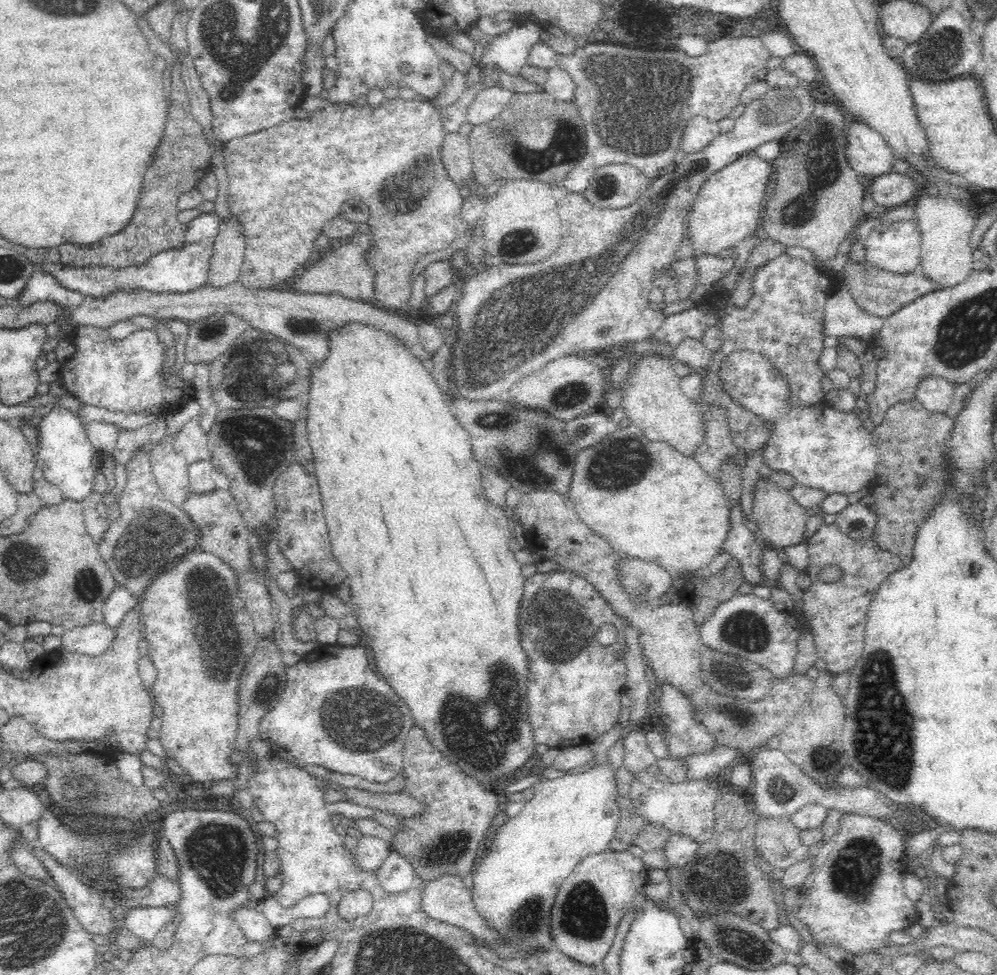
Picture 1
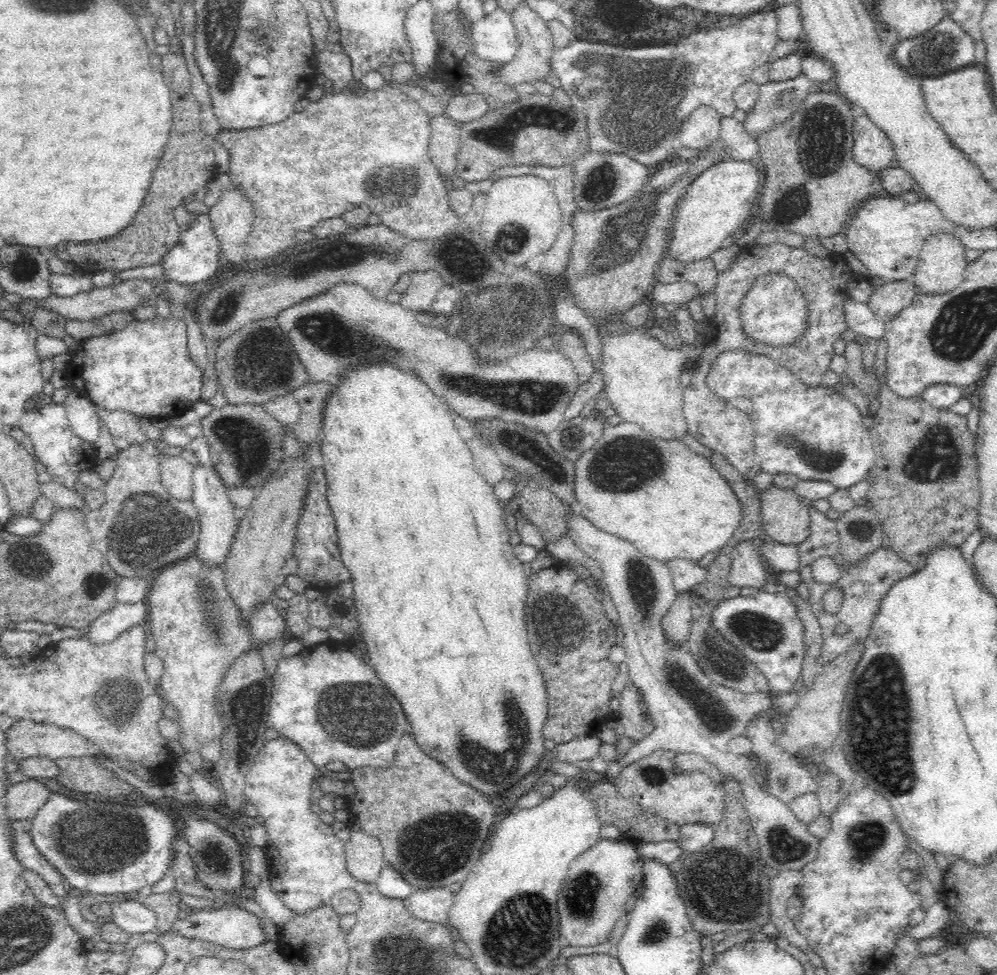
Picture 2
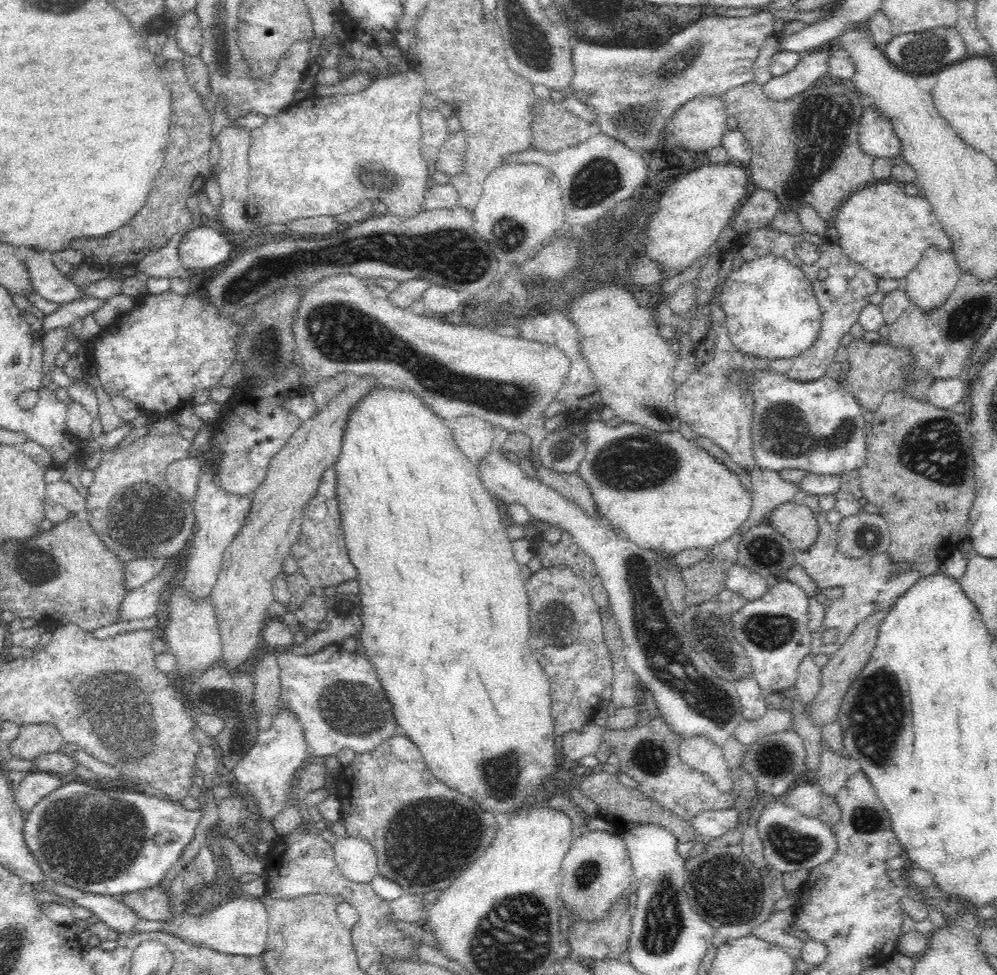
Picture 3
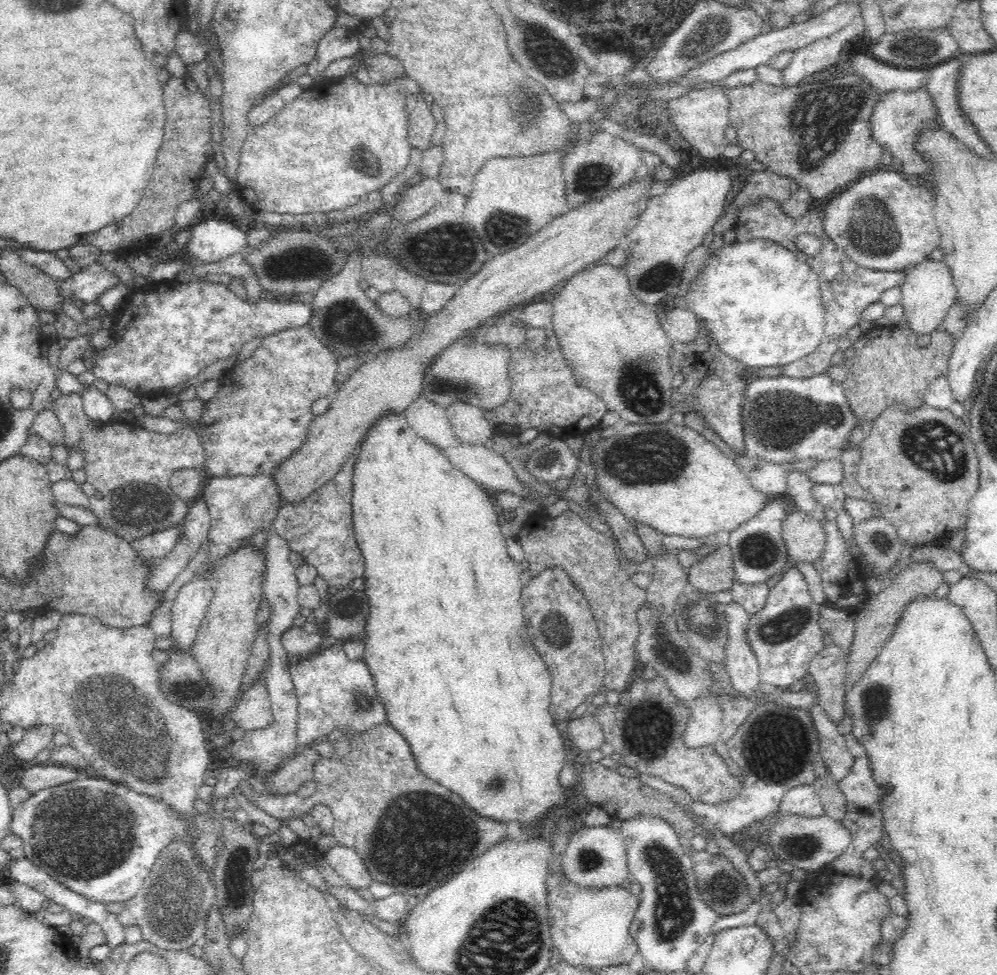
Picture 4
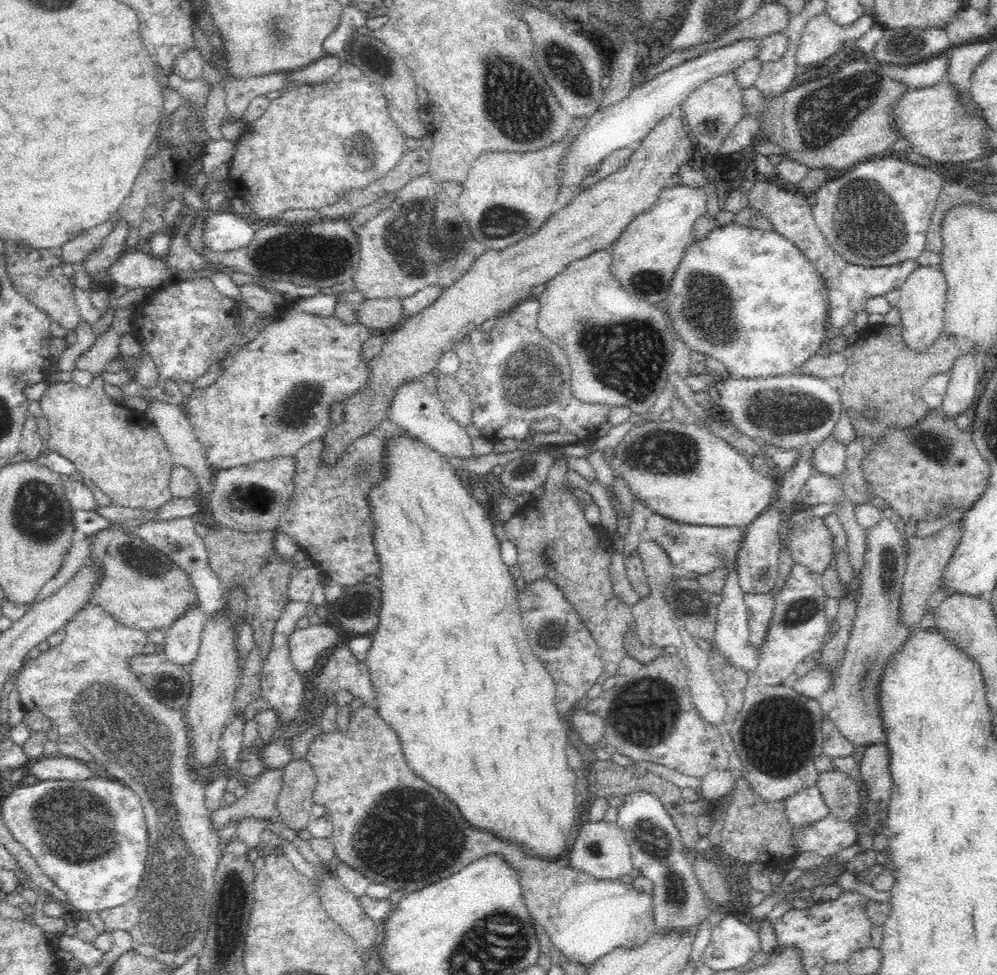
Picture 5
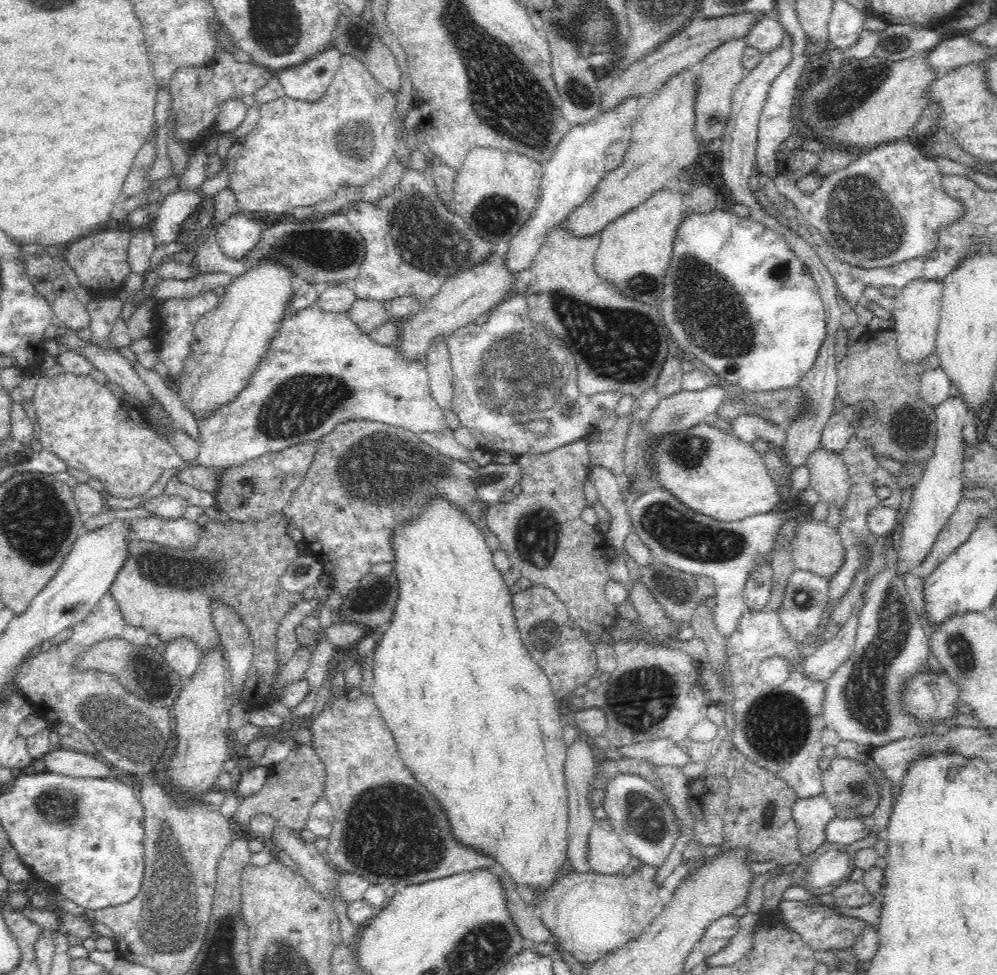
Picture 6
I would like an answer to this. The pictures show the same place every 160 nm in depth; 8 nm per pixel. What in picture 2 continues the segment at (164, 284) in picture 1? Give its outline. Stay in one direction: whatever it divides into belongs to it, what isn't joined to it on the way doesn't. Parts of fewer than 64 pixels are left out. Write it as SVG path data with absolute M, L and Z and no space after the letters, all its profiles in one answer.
M207 211L201 212L191 222L190 228L178 233L177 242L172 250L162 256L163 273L170 282L181 285L198 284L208 281L220 266L220 243L215 235L215 228L211 223Z

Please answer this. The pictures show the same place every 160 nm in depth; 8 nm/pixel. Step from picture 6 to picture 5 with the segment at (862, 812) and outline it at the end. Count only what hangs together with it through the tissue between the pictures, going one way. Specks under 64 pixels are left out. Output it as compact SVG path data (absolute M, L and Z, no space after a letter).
M839 769L819 773L817 787L829 808L829 814L841 821L850 821L858 814L860 788L851 777Z

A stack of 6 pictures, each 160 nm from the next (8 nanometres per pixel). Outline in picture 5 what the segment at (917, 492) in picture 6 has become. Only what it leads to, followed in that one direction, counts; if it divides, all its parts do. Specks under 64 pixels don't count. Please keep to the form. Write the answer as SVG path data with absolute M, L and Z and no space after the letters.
M965 351L954 361L949 372L947 391L939 408L941 414L953 419L970 408L976 396L981 369L981 357L974 351Z

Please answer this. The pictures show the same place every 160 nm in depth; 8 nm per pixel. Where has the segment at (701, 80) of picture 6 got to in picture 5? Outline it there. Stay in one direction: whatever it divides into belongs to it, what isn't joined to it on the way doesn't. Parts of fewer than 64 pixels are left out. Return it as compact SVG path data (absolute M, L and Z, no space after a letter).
M733 70L722 74L722 76L714 76L708 82L704 82L686 98L680 105L684 111L684 119L690 128L692 136L698 140L698 146L705 155L716 155L722 147L722 142L732 128L742 119L742 88L734 78Z

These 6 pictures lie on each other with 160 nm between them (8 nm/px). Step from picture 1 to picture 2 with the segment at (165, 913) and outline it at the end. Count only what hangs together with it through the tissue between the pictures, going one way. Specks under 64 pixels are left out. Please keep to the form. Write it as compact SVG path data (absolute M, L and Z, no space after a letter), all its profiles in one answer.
M109 898L113 907L111 908L112 922L128 934L144 934L144 932L156 931L156 913L148 906L137 901L124 901L117 898Z

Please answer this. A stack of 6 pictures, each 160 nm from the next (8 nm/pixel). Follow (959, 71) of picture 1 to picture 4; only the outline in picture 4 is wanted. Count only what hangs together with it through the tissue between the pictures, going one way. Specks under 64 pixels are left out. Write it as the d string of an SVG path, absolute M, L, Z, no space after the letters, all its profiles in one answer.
M932 29L926 31L906 31L883 34L872 48L871 55L881 63L888 63L894 67L921 68L942 63L950 58L960 56L960 50L950 29Z

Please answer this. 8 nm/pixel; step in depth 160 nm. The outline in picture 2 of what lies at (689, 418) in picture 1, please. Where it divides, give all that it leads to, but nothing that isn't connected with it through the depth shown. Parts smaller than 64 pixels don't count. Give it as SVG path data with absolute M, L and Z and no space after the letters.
M618 314L614 322L600 332L601 348L601 372L603 373L604 397L607 398L613 407L615 414L618 414L624 422L636 423L654 438L680 440L688 433L686 417L683 413L683 386L680 384L681 371L685 370L684 363L692 360L695 362L702 354L705 345L708 343L706 334L699 334L694 346L678 346L675 349L668 349L658 339L649 334L650 324L642 324L638 328L632 328L623 332L623 314Z

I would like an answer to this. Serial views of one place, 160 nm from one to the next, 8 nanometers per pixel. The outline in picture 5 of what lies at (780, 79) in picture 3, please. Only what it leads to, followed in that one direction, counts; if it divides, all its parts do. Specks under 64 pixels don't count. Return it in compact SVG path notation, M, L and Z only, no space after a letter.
M826 12L810 18L802 30L796 51L797 66L812 66L834 56L846 40L856 40L870 30L874 19L862 15L856 22L846 26L834 23Z

